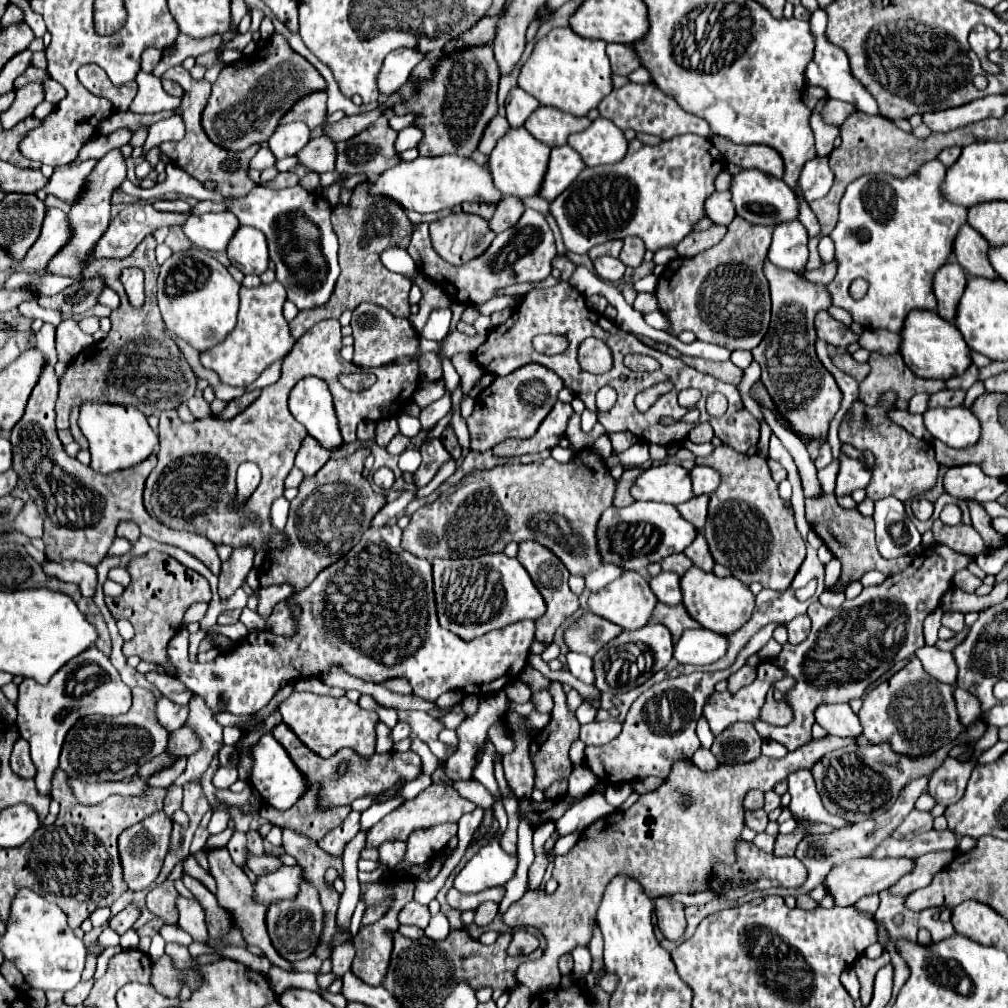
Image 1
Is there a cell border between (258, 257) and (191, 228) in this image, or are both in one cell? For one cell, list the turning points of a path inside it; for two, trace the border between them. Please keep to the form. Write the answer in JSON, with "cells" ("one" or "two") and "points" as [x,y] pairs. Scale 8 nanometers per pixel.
{"cells":"two","points":[[226,251],[227,246],[231,241],[231,238],[234,238],[237,228],[240,225]]}

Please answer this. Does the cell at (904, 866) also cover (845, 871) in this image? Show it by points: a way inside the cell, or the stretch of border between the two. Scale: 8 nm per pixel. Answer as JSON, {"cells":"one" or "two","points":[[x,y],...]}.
{"cells":"one","points":[[855,878]]}

